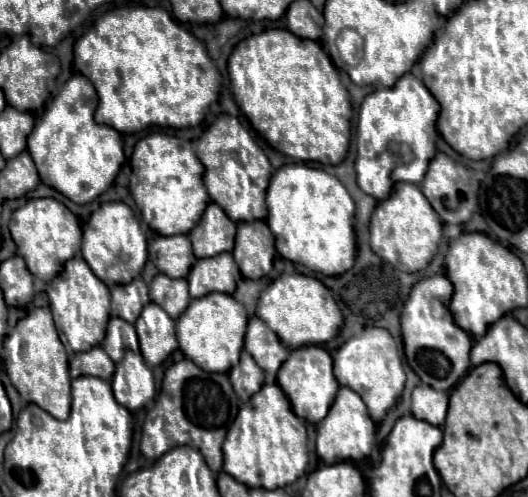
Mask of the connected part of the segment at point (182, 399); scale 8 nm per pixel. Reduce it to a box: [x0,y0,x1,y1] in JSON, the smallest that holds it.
[142,358,239,474]

